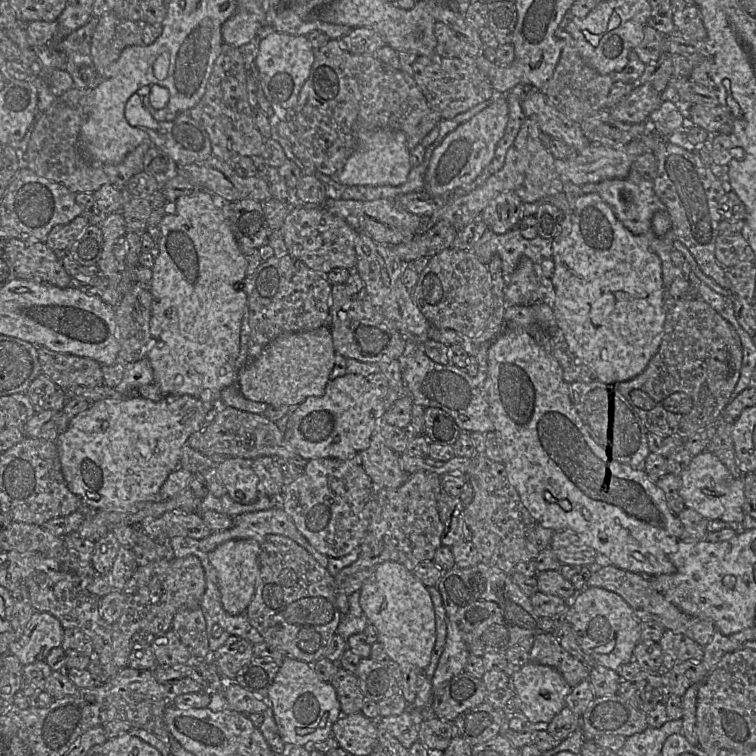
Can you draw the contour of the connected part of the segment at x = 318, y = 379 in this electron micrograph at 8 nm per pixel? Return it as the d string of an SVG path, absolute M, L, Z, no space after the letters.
M328 325L306 332L283 333L267 344L256 359L249 359L239 370L237 381L239 390L245 398L271 406L298 406L308 397L322 396L325 393L335 366L335 354L336 350Z

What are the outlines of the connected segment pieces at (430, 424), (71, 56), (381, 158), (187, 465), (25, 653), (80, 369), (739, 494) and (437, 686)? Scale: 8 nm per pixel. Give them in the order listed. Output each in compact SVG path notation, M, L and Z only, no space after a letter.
M425 408L422 435L430 442L453 446L461 432L448 413L439 408Z
M92 16L82 27L56 43L59 51L66 56L65 69L73 78L73 87L77 89L93 88L102 80L97 74L94 80L84 80L80 69L93 65L91 57L91 40L99 17Z
M359 130L355 149L336 180L344 186L399 186L407 181L411 169L410 150L402 131Z
M186 444L182 448L180 466L191 473L203 476L207 483L209 492L214 496L222 497L228 493L220 478L218 464L226 457L230 456L207 456L198 450L192 449Z
M35 611L22 636L9 644L9 653L16 656L23 665L46 661L53 648L62 646L64 628L57 617L48 612Z
M38 346L41 370L56 385L63 389L77 386L104 384L102 365L97 361Z
M705 450L693 456L689 466L680 474L680 480L679 494L687 508L696 511L709 521L742 524L745 516L743 478L734 478L716 455Z
M448 620L445 646L432 677L433 697L440 696L446 683L464 671L469 654L459 627Z

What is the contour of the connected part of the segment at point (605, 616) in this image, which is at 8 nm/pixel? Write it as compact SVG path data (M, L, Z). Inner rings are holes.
M586 587L568 602L567 622L581 649L596 664L618 669L634 658L634 649L640 640L640 620L628 603L617 593L600 587Z

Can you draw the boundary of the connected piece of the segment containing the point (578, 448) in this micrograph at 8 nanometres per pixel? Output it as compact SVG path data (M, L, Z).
M505 327L502 331L502 333L489 345L488 351L487 351L487 362L488 362L488 377L486 380L486 390L488 393L488 403L489 403L489 417L491 421L494 424L495 427L495 433L498 435L502 442L502 457L503 457L503 464L506 467L508 478L512 486L516 489L518 492L520 499L525 506L525 508L528 510L530 515L537 520L544 528L551 529L552 531L558 531L558 530L571 530L575 532L579 538L588 546L595 549L599 554L604 555L607 557L611 563L612 566L627 570L630 572L638 573L641 575L646 576L657 576L662 574L673 574L676 572L675 566L667 559L665 554L665 548L667 546L667 541L673 541L673 542L679 542L681 540L699 540L699 539L688 539L686 536L686 533L684 531L684 528L678 518L678 516L671 512L669 509L667 502L665 500L664 493L660 488L657 487L657 485L647 476L644 470L635 470L631 468L628 465L625 465L620 462L614 455L612 455L608 450L605 450L601 445L596 444L596 442L590 438L589 433L586 431L580 417L578 416L575 408L572 405L572 402L570 400L569 396L569 387L568 383L566 383L563 379L563 373L562 368L559 364L559 362L549 353L547 352L540 344L538 344L529 334L527 331L516 328L516 327Z

